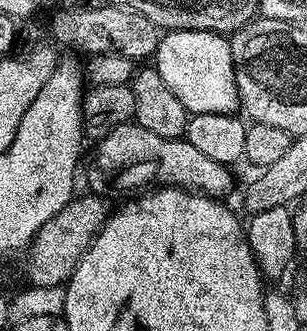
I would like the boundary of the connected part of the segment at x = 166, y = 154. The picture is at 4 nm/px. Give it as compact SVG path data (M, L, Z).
M129 122L118 126L106 134L95 145L96 157L92 160L92 180L105 193L108 192L136 192L132 194L144 194L156 189L183 189L185 192L195 192L204 197L224 198L224 195L232 188L233 169L222 162L213 162L206 154L201 154L195 146L190 146L186 139L170 140L158 138L158 134L146 130L140 124Z

